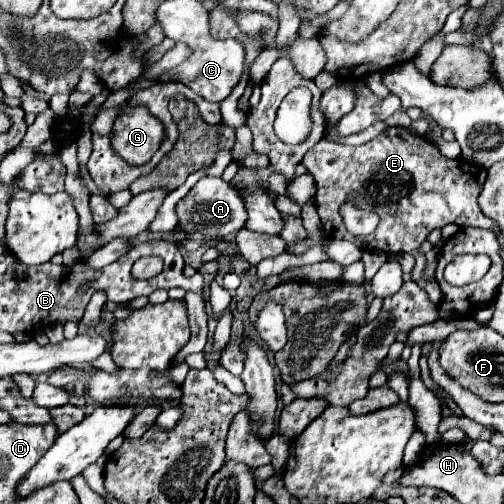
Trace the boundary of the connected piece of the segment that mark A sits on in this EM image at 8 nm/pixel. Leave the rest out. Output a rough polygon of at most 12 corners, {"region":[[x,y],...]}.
{"region":[[202,177],[178,201],[178,227],[226,237],[246,223],[238,191]]}

